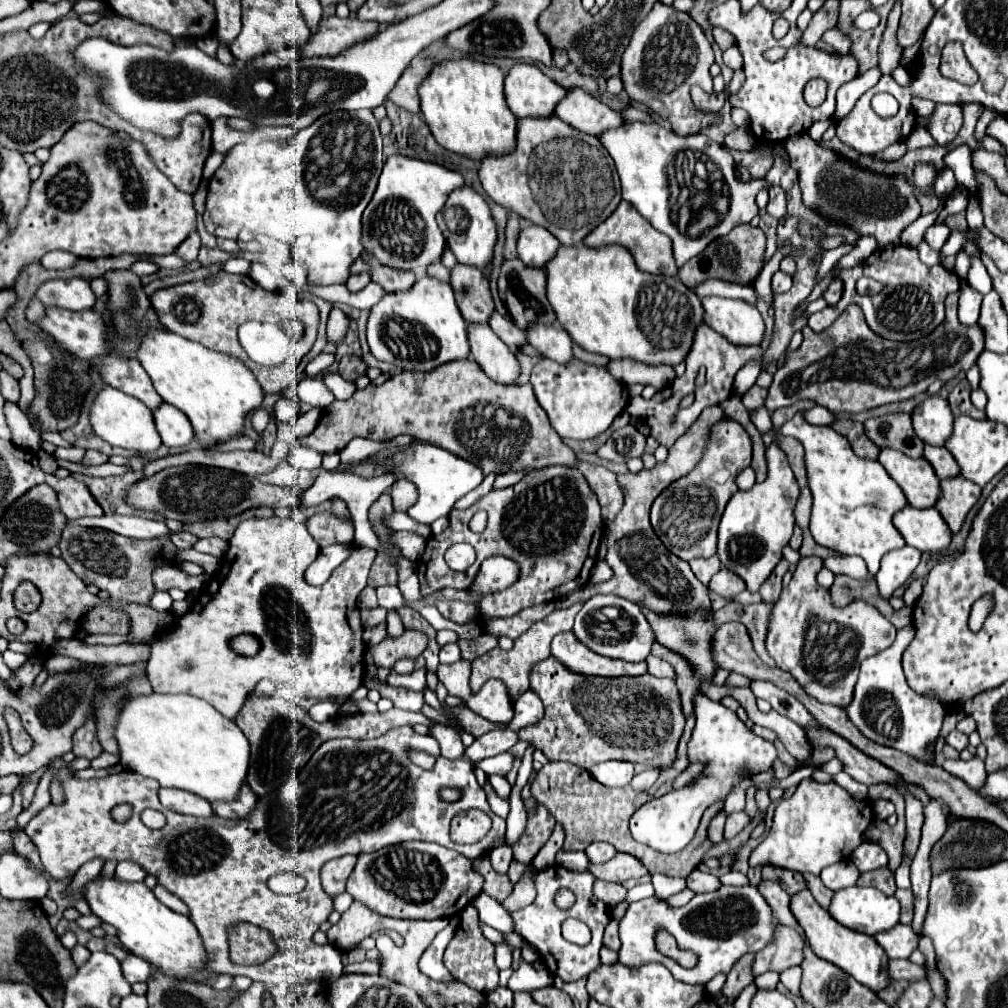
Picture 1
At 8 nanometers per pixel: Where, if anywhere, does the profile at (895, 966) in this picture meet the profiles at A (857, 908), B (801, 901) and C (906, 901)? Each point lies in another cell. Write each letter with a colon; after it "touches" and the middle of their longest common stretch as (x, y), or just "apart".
A: apart
B: touches (887, 971)
C: apart

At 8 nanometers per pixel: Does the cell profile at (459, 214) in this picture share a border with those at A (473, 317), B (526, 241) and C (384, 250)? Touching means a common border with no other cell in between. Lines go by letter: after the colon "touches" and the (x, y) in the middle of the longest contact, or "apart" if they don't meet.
A: touches (469, 265)
B: apart
C: touches (440, 210)

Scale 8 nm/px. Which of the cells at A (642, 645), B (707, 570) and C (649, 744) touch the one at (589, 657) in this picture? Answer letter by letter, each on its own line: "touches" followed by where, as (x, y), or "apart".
A: touches (602, 654)
B: apart
C: touches (591, 675)

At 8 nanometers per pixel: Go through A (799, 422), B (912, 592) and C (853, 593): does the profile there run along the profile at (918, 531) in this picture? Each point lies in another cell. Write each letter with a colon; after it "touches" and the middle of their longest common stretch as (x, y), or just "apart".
A: touches (896, 527)
B: apart
C: apart

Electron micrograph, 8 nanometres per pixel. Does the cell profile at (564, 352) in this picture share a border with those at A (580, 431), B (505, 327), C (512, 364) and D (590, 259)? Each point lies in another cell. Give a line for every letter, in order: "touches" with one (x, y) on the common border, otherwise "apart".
A: touches (557, 361)
B: touches (526, 337)
C: apart
D: touches (567, 332)

